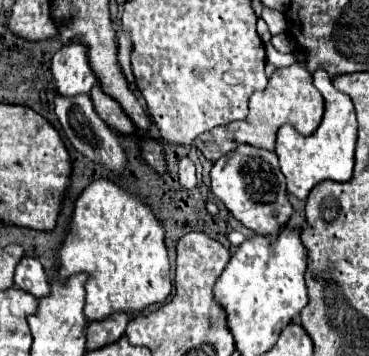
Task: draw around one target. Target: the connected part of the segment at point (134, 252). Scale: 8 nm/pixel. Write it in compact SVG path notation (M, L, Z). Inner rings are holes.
M106 178L94 180L76 200L72 230L66 236L60 250L60 264L58 264L60 282L66 282L72 274L78 274L78 272L88 274L88 280L84 284L86 288L84 316L88 322L100 322L104 318L110 318L116 312L138 314L152 304L166 302L166 298L172 292L170 264L168 264L168 254L164 246L164 228L154 218L150 206L146 206L140 198L124 192L122 186Z

